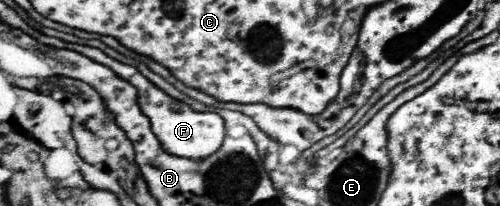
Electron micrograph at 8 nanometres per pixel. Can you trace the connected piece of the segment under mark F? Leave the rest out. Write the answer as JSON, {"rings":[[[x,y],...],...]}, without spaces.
{"rings":[[[35,32],[33,36],[39,42],[55,44],[55,48],[75,48],[75,52],[83,52],[85,56],[91,56],[91,60],[99,60],[99,64],[107,64],[109,68],[115,68],[115,74],[119,74],[119,76],[123,76],[123,80],[135,84],[135,88],[139,88],[139,104],[143,104],[143,112],[147,112],[147,116],[151,116],[151,126],[155,128],[155,134],[159,136],[159,140],[163,140],[163,148],[167,148],[167,152],[171,152],[175,156],[199,160],[199,158],[211,156],[223,144],[225,124],[223,124],[223,118],[217,112],[195,112],[185,102],[179,102],[179,100],[171,98],[161,88],[157,88],[153,82],[149,82],[135,66],[117,62],[117,60],[113,60],[111,56],[103,54],[97,48],[81,46],[81,44],[69,44],[69,42],[63,42],[59,38],[49,38],[45,34],[39,34],[39,32]]]}

